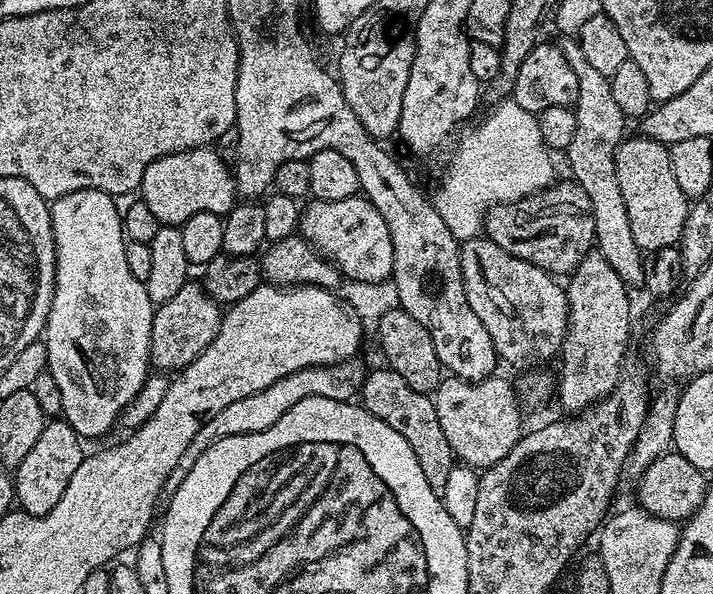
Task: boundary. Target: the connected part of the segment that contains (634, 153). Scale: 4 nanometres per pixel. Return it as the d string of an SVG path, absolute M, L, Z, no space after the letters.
M643 134L620 141L616 151L618 186L622 186L622 199L626 202L626 215L630 218L630 235L641 253L662 250L679 245L686 226L690 201L678 187L674 166L670 166L669 145L659 144Z

